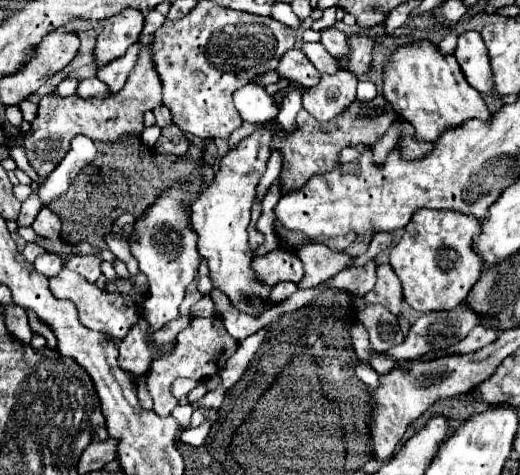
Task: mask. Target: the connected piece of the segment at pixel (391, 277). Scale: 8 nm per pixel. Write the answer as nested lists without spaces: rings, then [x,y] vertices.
[[[380,264],[376,268],[378,282],[376,286],[364,296],[366,302],[370,304],[382,304],[386,306],[392,314],[400,314],[400,304],[402,304],[402,288],[400,280],[390,264]]]

